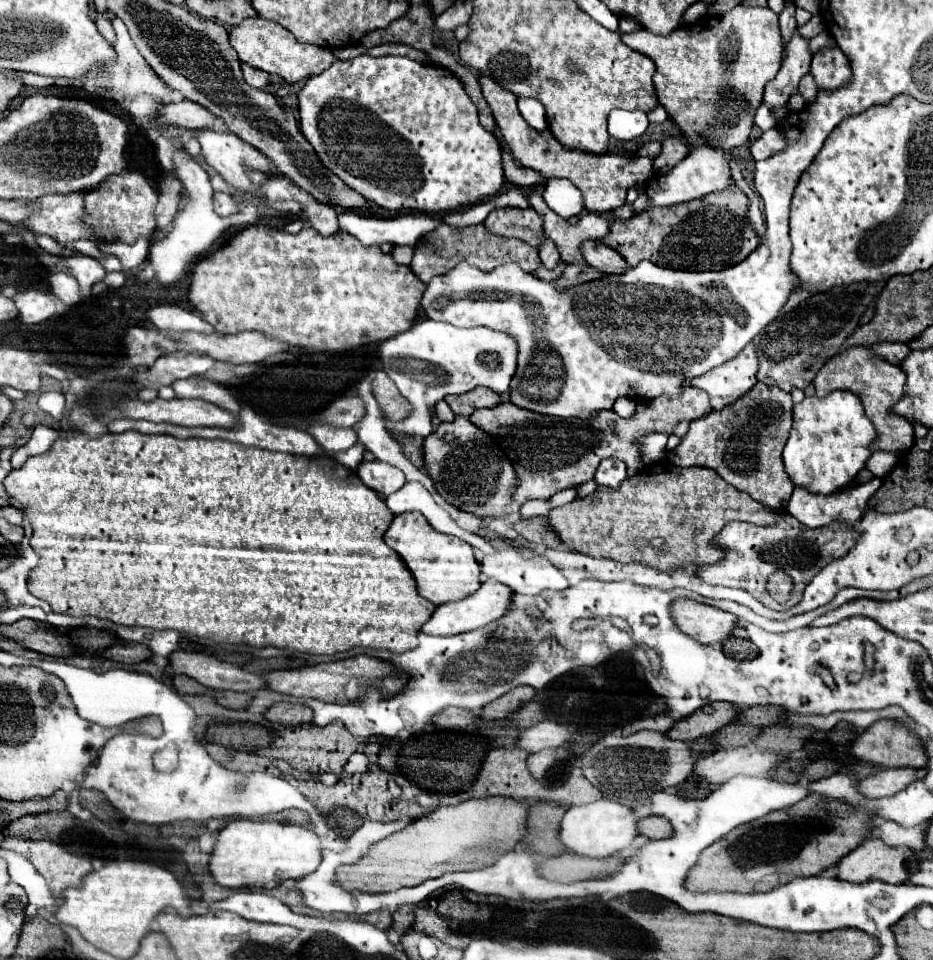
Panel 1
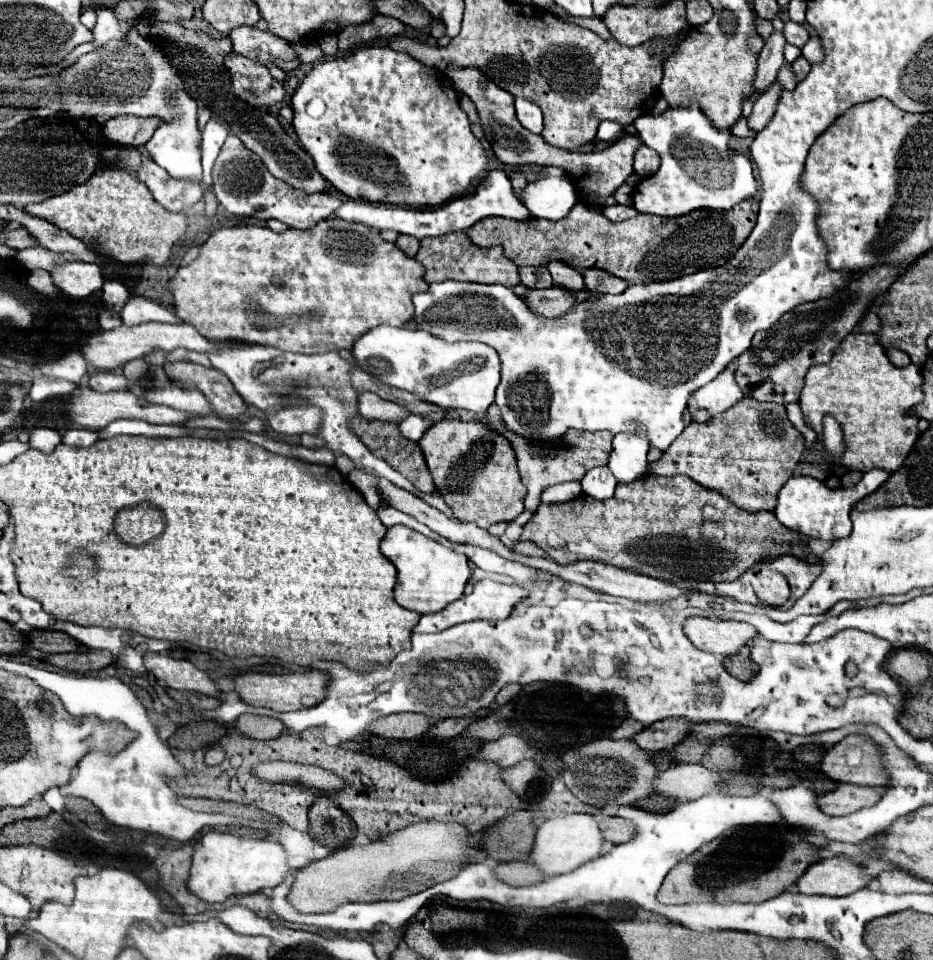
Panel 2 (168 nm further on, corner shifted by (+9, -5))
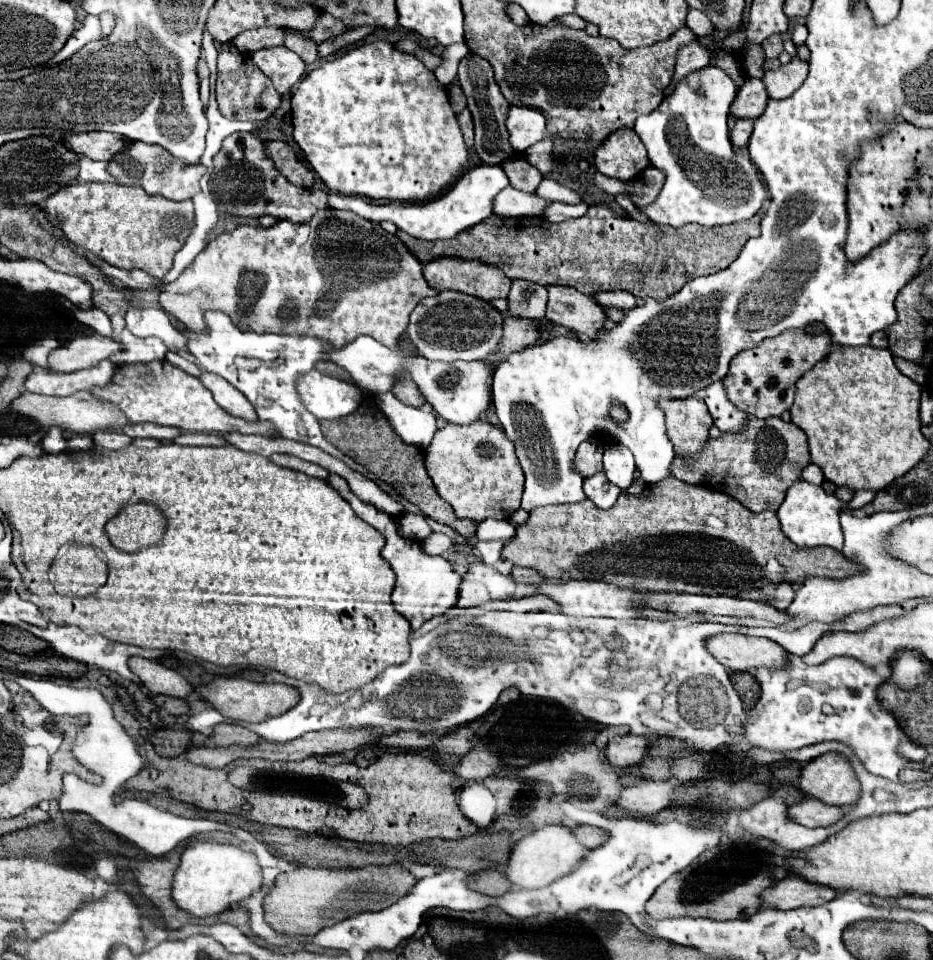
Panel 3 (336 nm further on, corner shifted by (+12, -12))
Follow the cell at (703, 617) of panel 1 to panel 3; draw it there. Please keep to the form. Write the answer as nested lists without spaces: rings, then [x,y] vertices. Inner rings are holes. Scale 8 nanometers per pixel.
[[[717,634],[707,640],[709,652],[733,672],[747,672],[751,668],[783,668],[787,652],[769,638],[749,638],[741,634]]]

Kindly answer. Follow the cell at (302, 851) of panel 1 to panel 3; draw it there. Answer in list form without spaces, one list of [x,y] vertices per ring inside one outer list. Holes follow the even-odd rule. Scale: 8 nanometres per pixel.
[[[193,842],[181,854],[181,864],[175,870],[173,878],[171,898],[181,910],[197,918],[207,918],[227,910],[235,902],[249,898],[251,892],[259,888],[261,888],[261,868],[251,852],[245,852],[239,846],[231,844]]]

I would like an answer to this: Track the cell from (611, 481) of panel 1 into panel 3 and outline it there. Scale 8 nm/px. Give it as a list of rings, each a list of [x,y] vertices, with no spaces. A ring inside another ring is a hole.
[[[603,472],[585,478],[583,488],[585,488],[587,498],[589,498],[595,506],[599,506],[599,508],[611,508],[611,506],[617,502],[619,494],[621,494],[621,490],[619,490],[615,484],[611,484],[611,482],[603,476]]]

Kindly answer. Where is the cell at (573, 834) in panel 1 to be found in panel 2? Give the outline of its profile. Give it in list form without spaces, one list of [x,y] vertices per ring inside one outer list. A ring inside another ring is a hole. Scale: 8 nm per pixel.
[[[572,813],[546,819],[536,833],[536,843],[530,855],[530,861],[538,865],[546,875],[560,875],[574,871],[578,865],[584,865],[602,855],[604,837],[598,827],[598,821],[590,813]]]

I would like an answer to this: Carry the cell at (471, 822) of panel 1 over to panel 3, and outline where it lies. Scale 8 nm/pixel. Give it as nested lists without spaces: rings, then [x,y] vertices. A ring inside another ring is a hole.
[[[299,866],[291,872],[283,872],[275,878],[273,888],[263,900],[265,922],[281,934],[289,936],[313,936],[323,928],[329,928],[345,918],[357,916],[361,912],[383,910],[395,900],[403,898],[405,892],[415,884],[405,868],[393,866],[365,866],[357,870],[327,870],[327,868],[307,868]]]

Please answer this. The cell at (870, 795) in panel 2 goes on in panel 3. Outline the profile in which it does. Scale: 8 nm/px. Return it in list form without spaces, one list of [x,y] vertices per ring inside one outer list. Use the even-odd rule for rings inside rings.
[[[805,798],[787,808],[789,820],[793,820],[801,826],[807,826],[807,828],[835,824],[835,820],[839,820],[839,816],[843,816],[843,812],[845,810],[839,806],[829,806],[819,800],[813,800],[813,798]]]

